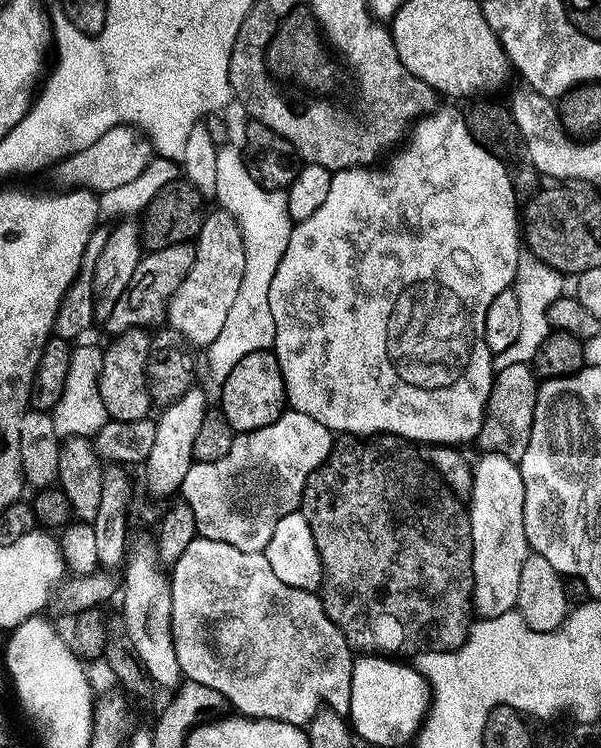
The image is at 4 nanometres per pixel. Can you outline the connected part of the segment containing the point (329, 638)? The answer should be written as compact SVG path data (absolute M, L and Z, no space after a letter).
M197 538L184 547L182 554L171 565L170 579L173 596L173 642L175 667L184 671L196 684L225 696L233 704L235 711L242 716L253 716L259 720L281 720L297 726L307 725L315 712L325 704L338 715L347 717L350 706L350 678L352 677L353 649L348 646L348 639L340 632L340 627L332 621L324 609L324 601L316 592L298 590L294 586L286 586L274 574L270 562L263 552L247 552L238 550L238 546L230 546L226 542Z

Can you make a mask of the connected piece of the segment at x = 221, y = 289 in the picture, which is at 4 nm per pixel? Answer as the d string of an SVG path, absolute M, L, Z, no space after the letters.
M209 211L204 217L200 235L194 241L194 266L190 266L186 282L182 282L182 286L178 286L170 298L166 313L167 327L189 345L207 346L214 342L214 338L218 338L222 326L226 326L226 314L230 314L234 308L234 298L238 298L242 270L246 270L246 250L238 222L229 212L215 211Z

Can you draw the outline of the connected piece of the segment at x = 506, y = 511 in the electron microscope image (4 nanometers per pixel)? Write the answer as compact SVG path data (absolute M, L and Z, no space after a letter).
M485 451L472 469L473 484L467 501L472 531L472 603L481 617L501 616L513 611L518 602L518 581L522 562L530 554L524 533L524 483L519 463L503 451Z

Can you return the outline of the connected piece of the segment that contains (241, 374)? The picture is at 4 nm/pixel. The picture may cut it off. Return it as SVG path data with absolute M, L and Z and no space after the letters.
M263 348L254 350L254 354L246 354L246 358L238 361L238 366L230 370L230 374L219 385L220 401L218 407L226 414L226 422L230 422L233 433L253 432L262 426L270 426L280 417L286 408L284 379L278 366L275 352Z

